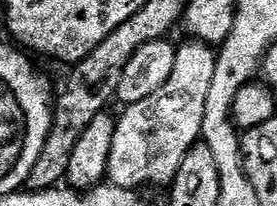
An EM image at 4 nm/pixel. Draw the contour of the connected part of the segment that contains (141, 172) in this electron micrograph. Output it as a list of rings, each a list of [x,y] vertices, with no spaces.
[[[189,40],[189,45],[180,45],[176,51],[176,62],[170,71],[166,83],[146,99],[127,106],[124,114],[119,114],[116,130],[113,135],[113,145],[108,156],[106,177],[113,186],[124,189],[139,190],[142,185],[171,186],[176,178],[178,167],[182,167],[182,159],[201,140],[203,111],[214,75],[217,54],[213,46],[201,44],[197,40]]]

